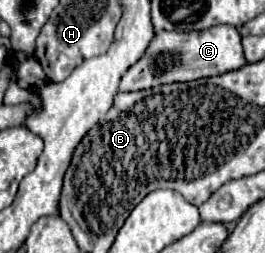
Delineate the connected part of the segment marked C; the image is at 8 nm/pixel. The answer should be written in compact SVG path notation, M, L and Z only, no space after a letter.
M216 25L202 31L158 31L142 59L138 59L122 77L120 91L152 89L164 83L186 83L202 77L216 77L238 71L246 65L242 35L234 25Z

